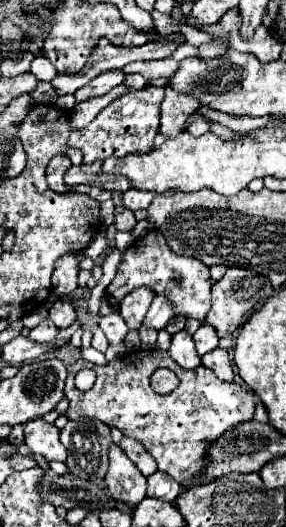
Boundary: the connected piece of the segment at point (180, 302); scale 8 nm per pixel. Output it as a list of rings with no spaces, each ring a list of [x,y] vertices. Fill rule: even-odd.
[[[150,231],[140,239],[140,245],[132,245],[124,251],[122,255],[122,263],[118,267],[118,273],[114,277],[114,281],[106,287],[106,291],[120,303],[130,291],[138,289],[138,287],[152,287],[156,293],[168,293],[168,299],[174,303],[174,313],[182,313],[186,317],[198,319],[202,321],[204,315],[210,309],[210,287],[212,287],[212,277],[208,273],[208,267],[204,263],[200,263],[194,257],[186,257],[186,255],[176,255],[162,231]]]

